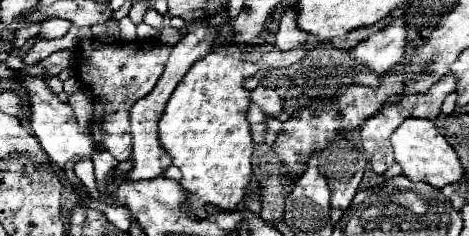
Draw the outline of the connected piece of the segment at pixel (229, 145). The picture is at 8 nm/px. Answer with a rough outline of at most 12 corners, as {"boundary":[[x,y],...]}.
{"boundary":[[208,53],[168,99],[160,143],[180,185],[234,211],[252,179],[244,81]]}

